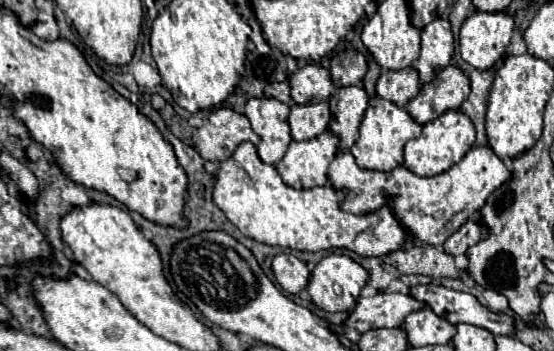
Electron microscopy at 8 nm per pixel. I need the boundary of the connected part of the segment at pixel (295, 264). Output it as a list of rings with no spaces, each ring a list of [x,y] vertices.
[[[279,252],[273,256],[271,270],[273,270],[279,286],[289,294],[297,294],[299,290],[303,290],[309,282],[309,274],[311,274],[305,262],[301,262],[293,254],[285,254],[285,252]]]

